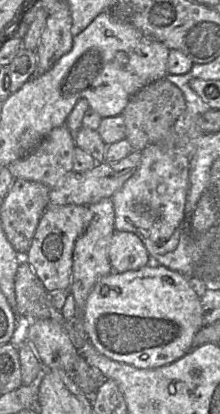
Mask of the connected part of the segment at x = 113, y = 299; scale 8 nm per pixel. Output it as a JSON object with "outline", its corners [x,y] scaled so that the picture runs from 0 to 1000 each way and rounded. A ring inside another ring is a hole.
{"outline":[[[673,638],[559,659],[514,655],[450,674],[405,708],[377,744],[377,785],[432,843],[505,870],[632,891],[736,886],[877,841],[882,812],[923,790],[905,703],[864,671],[736,640]]]}

